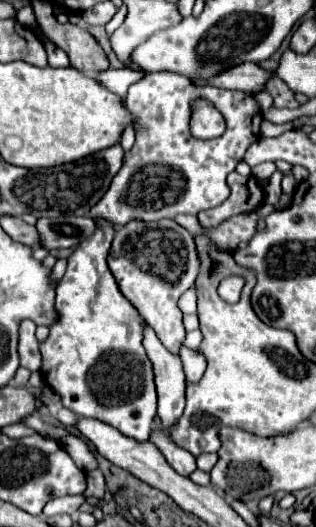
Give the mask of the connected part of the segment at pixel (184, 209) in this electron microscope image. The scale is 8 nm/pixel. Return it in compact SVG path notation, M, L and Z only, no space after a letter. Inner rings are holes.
M148 73L144 79L134 83L126 95L126 107L136 115L136 123L140 123L140 131L136 131L134 147L124 155L124 165L118 175L112 179L106 195L90 209L88 217L106 219L114 225L126 225L132 219L138 221L160 221L174 219L176 215L198 215L200 211L212 209L220 205L228 197L226 177L234 171L234 167L242 161L246 149L260 137L260 121L262 113L252 95L244 91L224 91L212 85L194 85L190 79L172 73ZM196 97L204 97L210 101L224 117L226 131L214 139L196 139L190 133L190 117L192 117L192 101Z

